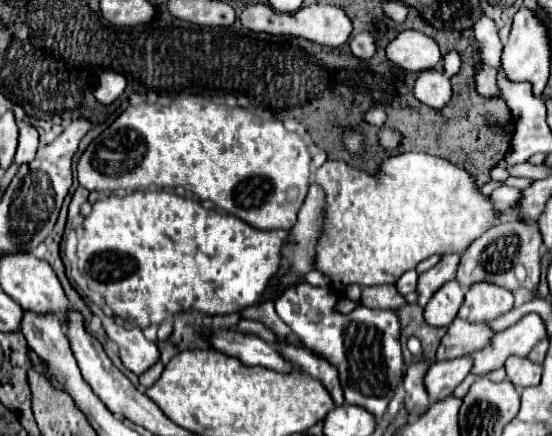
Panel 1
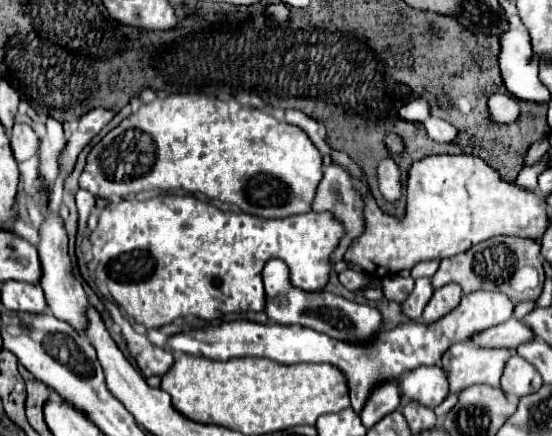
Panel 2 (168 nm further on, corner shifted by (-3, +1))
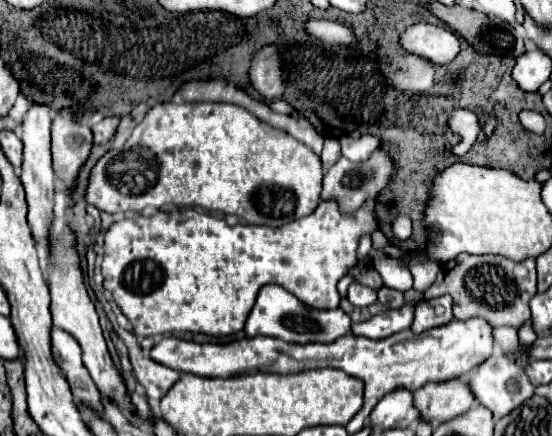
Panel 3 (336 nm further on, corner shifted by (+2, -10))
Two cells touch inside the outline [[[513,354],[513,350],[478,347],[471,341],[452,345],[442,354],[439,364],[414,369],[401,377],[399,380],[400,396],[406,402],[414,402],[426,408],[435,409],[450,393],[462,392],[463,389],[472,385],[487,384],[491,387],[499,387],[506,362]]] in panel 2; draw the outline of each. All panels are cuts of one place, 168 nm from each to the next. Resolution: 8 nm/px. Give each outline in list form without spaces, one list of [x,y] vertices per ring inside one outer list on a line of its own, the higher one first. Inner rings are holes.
[[[471,341],[450,346],[440,360],[441,368],[447,371],[450,393],[477,384],[499,387],[506,362],[513,354],[513,350],[478,347]]]
[[[439,363],[407,372],[399,380],[399,390],[404,401],[435,409],[450,394],[450,382]]]

